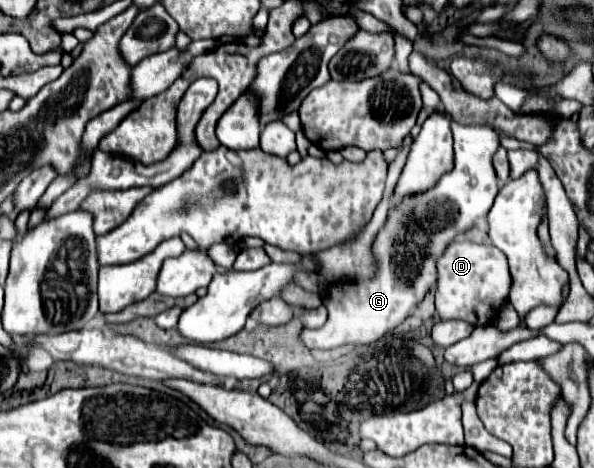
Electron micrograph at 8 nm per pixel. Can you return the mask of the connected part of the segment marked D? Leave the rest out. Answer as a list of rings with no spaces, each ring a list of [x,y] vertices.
[[[452,242],[438,258],[438,284],[436,284],[436,312],[442,320],[464,320],[476,328],[496,322],[500,310],[510,296],[510,270],[506,256],[488,244]]]

